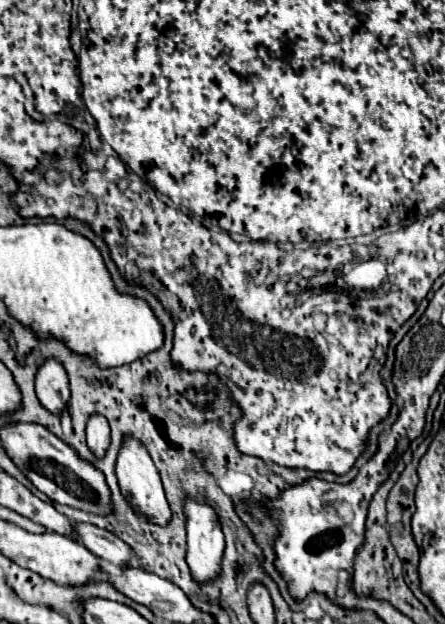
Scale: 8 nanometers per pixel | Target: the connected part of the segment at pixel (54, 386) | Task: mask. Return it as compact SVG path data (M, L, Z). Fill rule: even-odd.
M48 358L36 372L36 394L44 408L50 412L62 412L70 400L68 374L56 358Z

